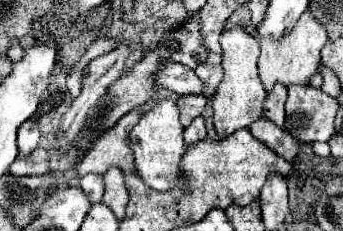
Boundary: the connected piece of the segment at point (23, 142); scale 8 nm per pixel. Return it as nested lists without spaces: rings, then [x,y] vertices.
[[[29,118],[27,122],[23,122],[21,128],[19,128],[19,132],[17,132],[19,156],[27,156],[27,154],[31,154],[31,152],[37,148],[37,144],[39,144],[39,136],[41,136],[41,132],[39,132],[39,124],[37,124],[37,120]]]

